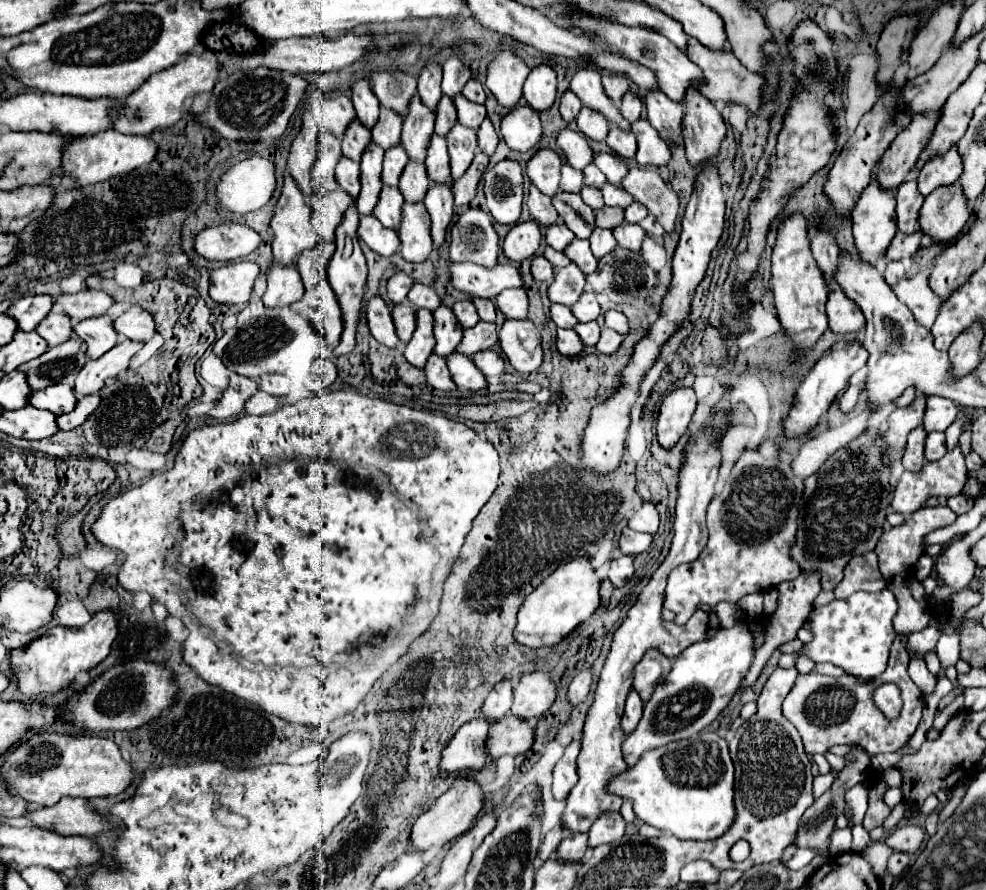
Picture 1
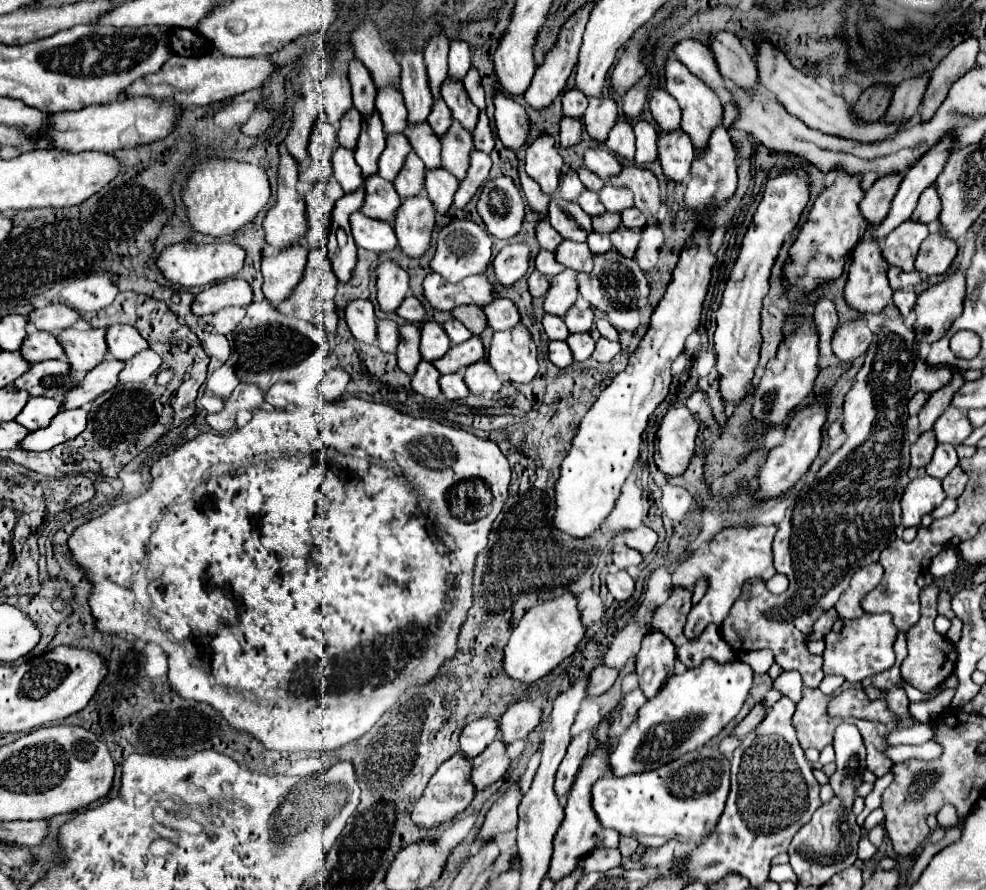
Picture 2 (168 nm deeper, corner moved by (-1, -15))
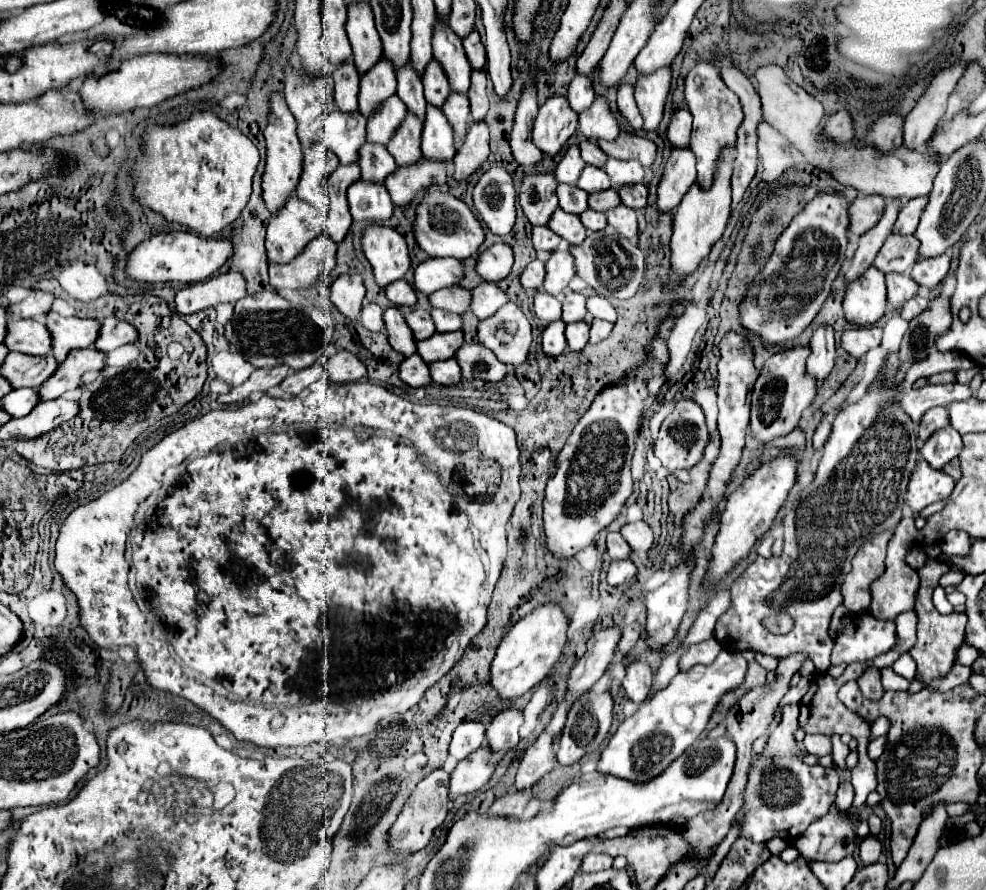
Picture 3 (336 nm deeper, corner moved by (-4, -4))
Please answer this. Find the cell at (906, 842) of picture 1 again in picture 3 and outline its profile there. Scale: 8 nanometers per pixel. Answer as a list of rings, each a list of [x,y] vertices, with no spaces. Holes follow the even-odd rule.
[[[866,837],[862,843],[860,843],[860,859],[864,861],[864,865],[870,865],[870,863],[876,863],[882,855],[882,845],[876,837]]]

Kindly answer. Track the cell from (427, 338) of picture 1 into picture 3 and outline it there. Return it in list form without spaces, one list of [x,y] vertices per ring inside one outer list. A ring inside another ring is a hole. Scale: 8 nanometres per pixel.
[[[390,307],[384,311],[384,323],[388,329],[388,341],[390,345],[402,353],[404,357],[416,353],[416,339],[412,337],[412,329],[408,329],[408,323],[404,321],[404,315],[400,309]]]

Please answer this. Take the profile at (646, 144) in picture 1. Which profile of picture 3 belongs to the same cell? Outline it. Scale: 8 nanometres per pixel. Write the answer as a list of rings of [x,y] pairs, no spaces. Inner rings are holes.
[[[670,67],[638,79],[636,103],[644,119],[644,131],[656,131],[656,127],[660,125],[668,89],[670,89]]]

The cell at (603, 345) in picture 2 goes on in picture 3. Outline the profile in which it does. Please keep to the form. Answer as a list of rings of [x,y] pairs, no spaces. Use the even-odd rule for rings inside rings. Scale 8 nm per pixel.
[[[594,321],[592,323],[592,329],[590,329],[590,343],[592,345],[596,345],[596,343],[600,343],[600,341],[604,341],[608,335],[610,335],[610,331],[612,331],[612,323],[608,323],[608,321]]]

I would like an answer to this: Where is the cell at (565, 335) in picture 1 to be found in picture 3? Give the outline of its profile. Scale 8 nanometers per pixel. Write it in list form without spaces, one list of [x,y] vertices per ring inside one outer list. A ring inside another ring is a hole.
[[[556,321],[542,333],[542,351],[550,357],[558,357],[568,349],[566,337],[564,337],[564,323]]]

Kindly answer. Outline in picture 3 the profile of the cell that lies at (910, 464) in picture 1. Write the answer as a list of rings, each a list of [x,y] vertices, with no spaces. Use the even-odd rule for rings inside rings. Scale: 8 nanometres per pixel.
[[[936,407],[936,409],[930,409],[924,417],[922,417],[922,423],[920,423],[920,429],[918,429],[918,439],[920,441],[928,441],[928,437],[936,431],[936,429],[942,429],[946,427],[950,421],[948,421],[948,411],[944,407]]]

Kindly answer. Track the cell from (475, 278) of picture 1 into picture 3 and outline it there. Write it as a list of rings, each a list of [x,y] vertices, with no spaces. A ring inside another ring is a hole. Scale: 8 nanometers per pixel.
[[[438,257],[438,259],[428,259],[420,263],[414,271],[414,287],[426,295],[460,285],[464,279],[464,263],[452,257]]]

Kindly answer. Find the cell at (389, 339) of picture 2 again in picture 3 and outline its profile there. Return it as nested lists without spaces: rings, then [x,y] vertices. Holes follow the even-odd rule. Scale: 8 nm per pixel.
[[[366,303],[360,315],[360,321],[366,329],[374,333],[384,333],[384,309],[376,303]]]

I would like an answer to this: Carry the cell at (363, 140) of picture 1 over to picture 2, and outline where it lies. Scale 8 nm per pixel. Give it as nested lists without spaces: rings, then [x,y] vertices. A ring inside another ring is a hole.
[[[349,108],[345,112],[345,116],[341,118],[341,126],[337,132],[337,142],[345,148],[355,148],[357,144],[357,136],[361,132],[361,114],[357,112],[357,108]]]

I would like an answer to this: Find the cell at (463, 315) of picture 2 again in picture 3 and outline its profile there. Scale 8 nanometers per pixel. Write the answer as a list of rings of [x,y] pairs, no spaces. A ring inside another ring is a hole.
[[[458,285],[456,287],[446,287],[446,289],[440,289],[438,293],[432,293],[430,303],[434,307],[440,307],[440,309],[462,315],[472,305],[472,291],[464,289],[464,287],[458,287]]]

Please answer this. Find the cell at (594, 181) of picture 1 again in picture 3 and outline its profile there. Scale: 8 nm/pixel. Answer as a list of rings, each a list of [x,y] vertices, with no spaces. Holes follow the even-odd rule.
[[[584,141],[582,145],[580,145],[580,149],[582,149],[582,159],[584,159],[584,163],[586,165],[594,165],[594,167],[598,167],[598,169],[602,169],[604,165],[606,165],[606,155],[604,155],[604,151],[596,145],[596,143],[592,143],[592,141]]]

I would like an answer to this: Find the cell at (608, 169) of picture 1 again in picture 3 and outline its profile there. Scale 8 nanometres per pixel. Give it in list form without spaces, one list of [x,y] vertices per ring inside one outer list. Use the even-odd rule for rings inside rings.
[[[596,97],[592,107],[586,109],[584,113],[580,113],[578,129],[590,141],[600,141],[600,139],[614,141],[618,137],[620,127],[616,123],[614,115],[610,113],[606,97]]]

